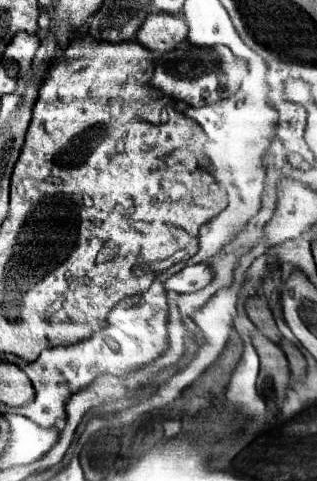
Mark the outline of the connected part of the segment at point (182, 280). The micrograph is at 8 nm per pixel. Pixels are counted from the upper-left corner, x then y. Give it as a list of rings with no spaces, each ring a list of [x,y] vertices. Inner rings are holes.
[[[206,263],[188,265],[182,271],[174,273],[164,283],[164,287],[168,291],[176,291],[176,293],[192,293],[192,291],[198,291],[198,289],[206,287],[212,281],[212,277],[214,277],[214,271]]]

